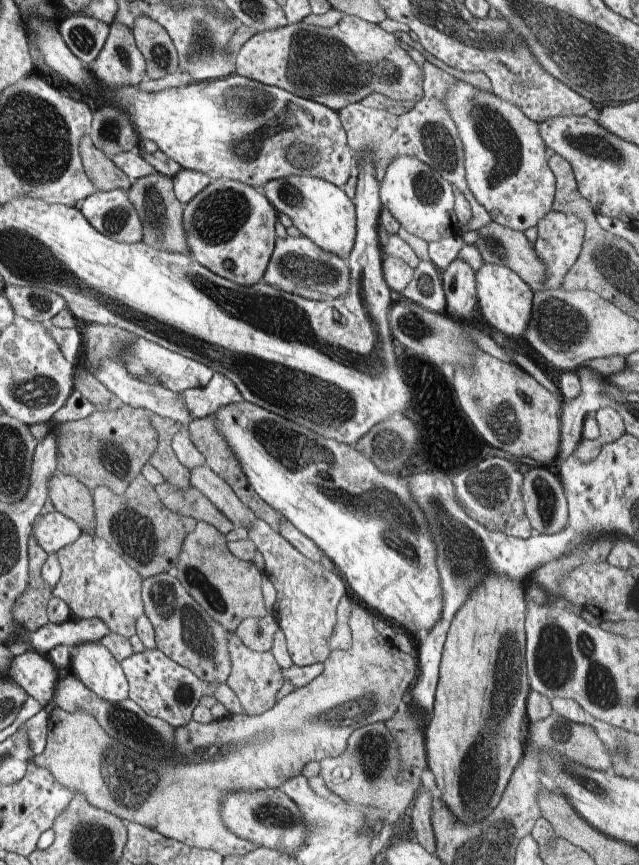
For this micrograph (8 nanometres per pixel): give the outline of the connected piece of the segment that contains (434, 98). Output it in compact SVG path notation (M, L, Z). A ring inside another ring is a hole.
M426 61L421 68L424 75L423 97L407 113L397 116L388 111L371 109L361 102L352 103L337 112L347 134L347 143L354 152L355 159L360 160L364 155L370 155L372 159L373 156L375 177L379 183L386 174L386 167L393 160L404 155L416 157L424 164L432 166L438 171L438 174L442 175L442 178L448 180L450 184L454 184L454 188L466 197L473 212L472 219L466 228L470 231L479 231L493 220L486 208L475 199L468 186L465 177L463 144L454 119L443 105L445 94L457 82L457 79L429 61Z

